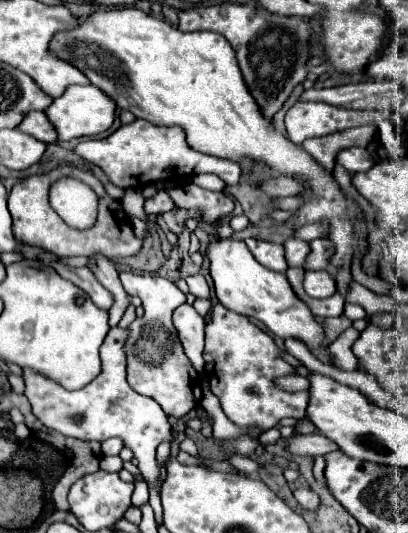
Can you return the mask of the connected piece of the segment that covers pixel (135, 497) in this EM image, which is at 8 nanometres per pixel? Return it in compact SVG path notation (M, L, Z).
M138 482L136 490L132 494L132 504L136 508L140 508L144 502L148 502L148 486L146 486L146 482Z

